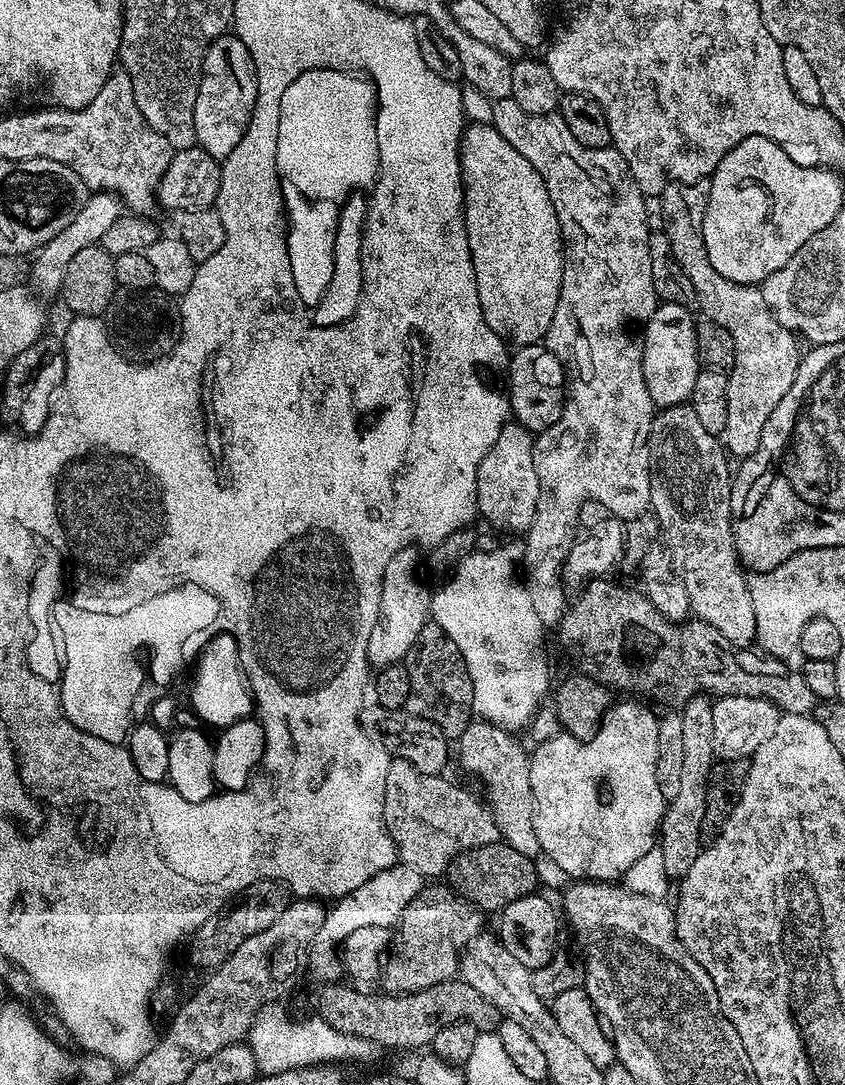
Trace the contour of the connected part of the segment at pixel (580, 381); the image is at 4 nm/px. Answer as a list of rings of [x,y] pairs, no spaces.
[[[511,98],[507,100],[495,101],[492,105],[492,125],[542,174],[542,182],[546,182],[546,190],[550,194],[550,202],[554,202],[554,214],[558,214],[558,226],[564,239],[564,273],[562,274],[562,290],[558,294],[558,310],[554,310],[554,322],[550,322],[550,330],[546,337],[546,346],[562,362],[564,367],[564,379],[566,381],[566,399],[562,418],[554,422],[546,431],[539,433],[535,437],[532,449],[534,450],[534,470],[538,470],[538,510],[534,510],[534,522],[526,533],[523,541],[524,559],[522,561],[522,581],[530,594],[531,604],[534,611],[541,618],[545,629],[552,630],[559,625],[560,619],[564,617],[566,611],[566,585],[562,579],[564,563],[568,561],[568,555],[573,544],[576,543],[578,535],[578,525],[580,523],[580,511],[586,501],[602,502],[606,510],[620,517],[621,521],[636,520],[643,512],[647,513],[651,509],[650,502],[650,470],[648,469],[648,439],[652,429],[652,418],[654,415],[654,405],[650,398],[650,390],[646,390],[646,374],[644,373],[644,345],[642,343],[642,329],[647,324],[648,319],[654,314],[658,307],[658,297],[654,290],[654,278],[650,274],[650,246],[648,245],[649,228],[647,226],[646,206],[644,205],[645,193],[640,191],[639,186],[634,182],[622,154],[615,148],[587,148],[578,142],[574,142],[574,134],[566,130],[566,122],[558,114],[550,116],[535,116],[526,114],[518,102]]]

